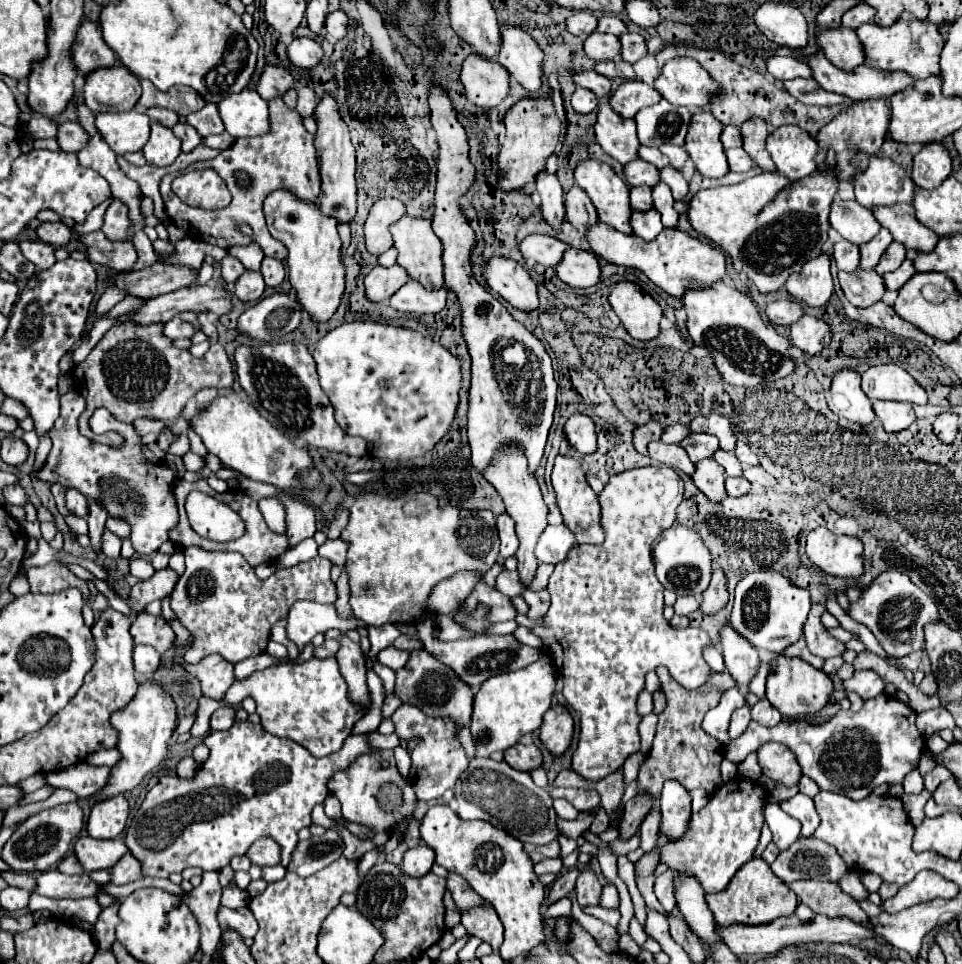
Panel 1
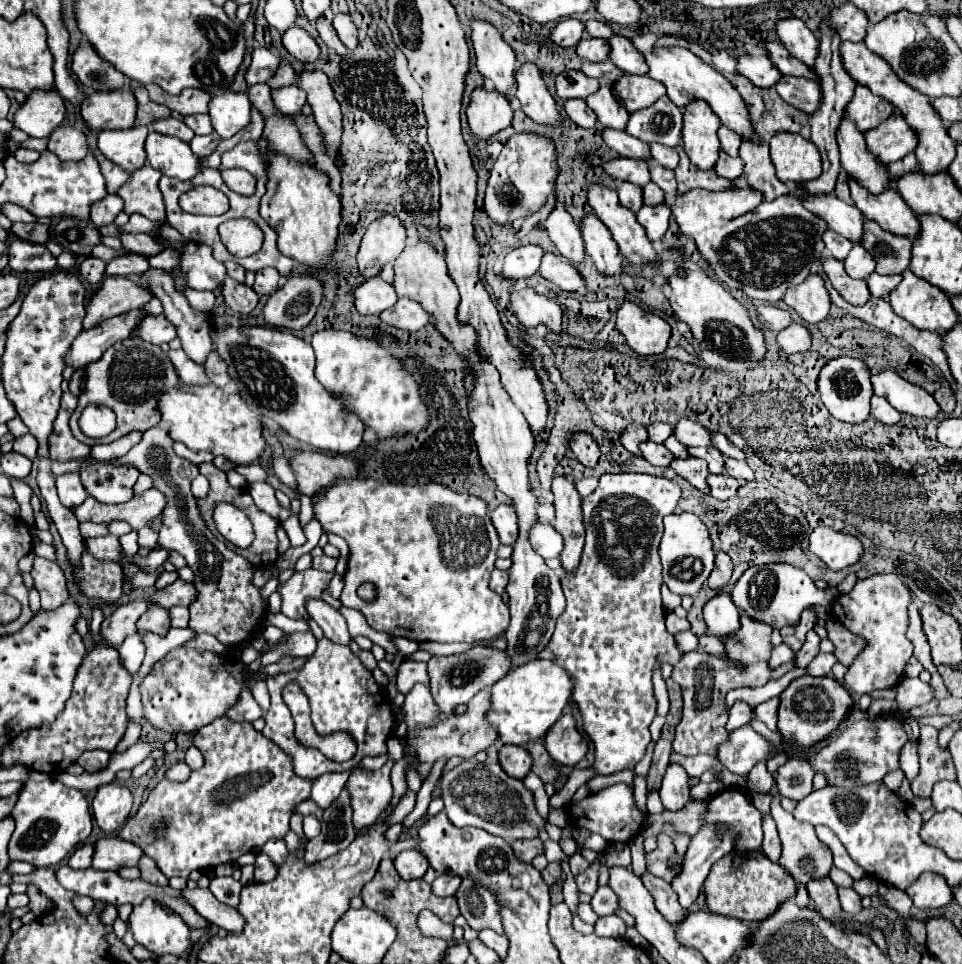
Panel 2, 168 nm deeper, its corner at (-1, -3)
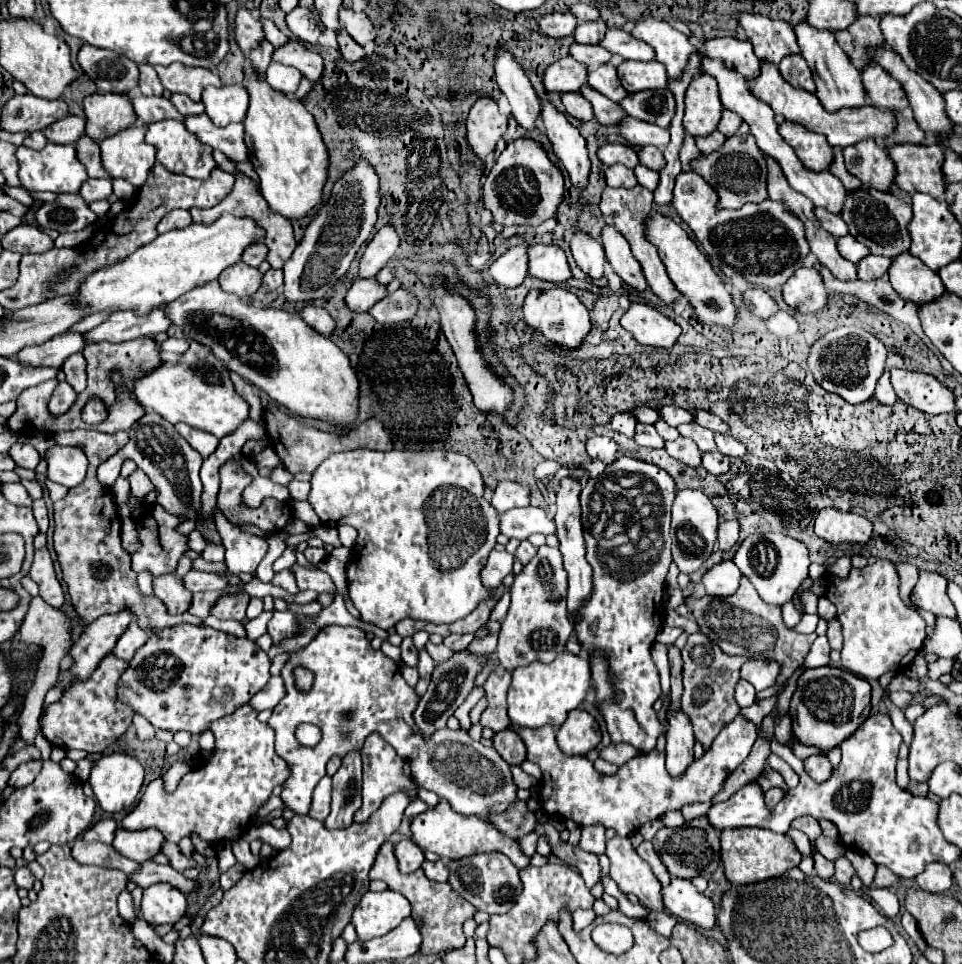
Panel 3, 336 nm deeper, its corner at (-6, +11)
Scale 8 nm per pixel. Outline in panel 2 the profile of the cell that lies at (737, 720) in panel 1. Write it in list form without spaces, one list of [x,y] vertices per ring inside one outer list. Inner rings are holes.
[[[736,701],[736,703],[732,705],[732,709],[730,709],[730,719],[728,719],[728,723],[726,723],[728,733],[732,733],[732,731],[740,729],[742,725],[746,725],[746,723],[750,721],[750,711],[752,711],[752,707],[748,707],[748,703]]]

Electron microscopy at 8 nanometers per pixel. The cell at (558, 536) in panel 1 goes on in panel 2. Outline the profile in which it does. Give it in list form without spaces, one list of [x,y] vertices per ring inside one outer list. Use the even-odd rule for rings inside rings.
[[[538,523],[536,527],[532,527],[530,543],[532,543],[534,551],[540,553],[540,557],[544,557],[544,559],[560,557],[560,551],[564,549],[562,535],[552,525],[544,525],[544,523]]]

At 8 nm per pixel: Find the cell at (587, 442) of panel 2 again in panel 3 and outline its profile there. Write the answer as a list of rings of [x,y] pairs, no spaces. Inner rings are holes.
[[[591,437],[587,441],[587,453],[593,459],[601,459],[607,465],[617,459],[617,449],[619,449],[619,445],[609,437]]]

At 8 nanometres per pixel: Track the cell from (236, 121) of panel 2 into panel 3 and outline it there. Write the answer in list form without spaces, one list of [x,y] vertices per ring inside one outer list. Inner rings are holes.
[[[243,85],[229,87],[209,87],[203,93],[205,113],[217,127],[225,127],[235,121],[243,121],[249,105],[247,89]]]

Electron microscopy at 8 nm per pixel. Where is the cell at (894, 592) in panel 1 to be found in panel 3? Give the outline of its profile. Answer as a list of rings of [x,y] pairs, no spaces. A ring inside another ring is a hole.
[[[877,559],[875,565],[853,569],[847,579],[825,579],[825,595],[837,607],[837,621],[843,629],[843,669],[863,679],[879,679],[887,671],[905,671],[909,661],[921,651],[925,619],[901,601],[899,575],[891,561]]]

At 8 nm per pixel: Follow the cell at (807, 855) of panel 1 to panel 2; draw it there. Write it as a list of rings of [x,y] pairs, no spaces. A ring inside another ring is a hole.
[[[776,793],[774,795],[774,801],[772,801],[772,811],[770,815],[774,817],[776,825],[778,825],[778,833],[780,833],[780,841],[782,841],[782,857],[780,857],[780,867],[784,871],[788,871],[796,883],[802,883],[806,885],[808,881],[812,879],[822,879],[822,877],[828,877],[830,869],[834,867],[832,863],[832,851],[828,849],[826,843],[822,843],[814,831],[812,825],[808,823],[800,823],[792,817],[792,813],[784,811],[780,807],[780,795]]]

